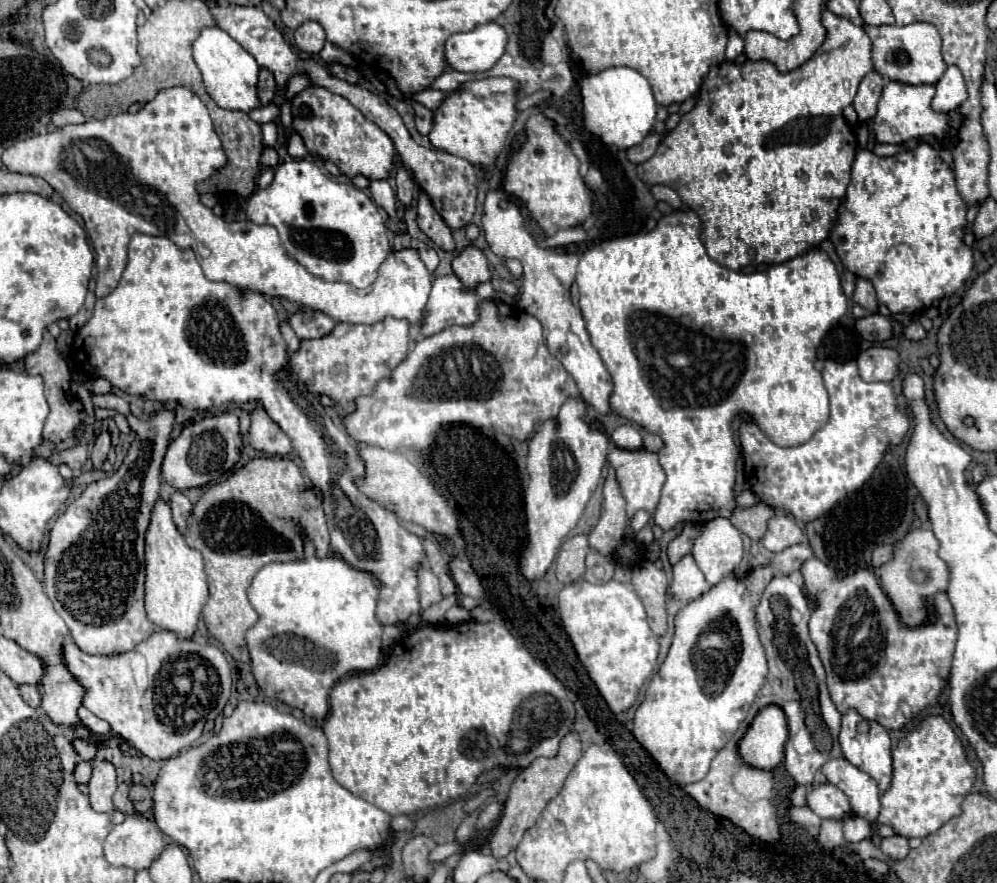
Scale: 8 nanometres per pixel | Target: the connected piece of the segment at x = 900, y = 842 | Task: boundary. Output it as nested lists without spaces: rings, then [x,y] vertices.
[[[893,835],[893,837],[887,837],[883,839],[881,843],[881,851],[885,855],[889,855],[891,859],[905,859],[907,853],[909,853],[909,841],[905,837],[899,837],[899,835]]]

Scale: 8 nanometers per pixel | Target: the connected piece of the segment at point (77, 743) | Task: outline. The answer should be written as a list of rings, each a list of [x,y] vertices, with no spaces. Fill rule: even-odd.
[[[73,739],[73,747],[83,761],[93,761],[97,757],[99,749],[103,747],[103,743],[95,743],[95,741],[87,741],[87,739]]]

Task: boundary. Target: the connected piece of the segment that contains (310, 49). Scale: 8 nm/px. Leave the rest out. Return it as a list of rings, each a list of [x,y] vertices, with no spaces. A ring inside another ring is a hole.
[[[307,21],[295,31],[295,45],[309,55],[317,55],[323,49],[325,41],[325,31],[317,21]]]

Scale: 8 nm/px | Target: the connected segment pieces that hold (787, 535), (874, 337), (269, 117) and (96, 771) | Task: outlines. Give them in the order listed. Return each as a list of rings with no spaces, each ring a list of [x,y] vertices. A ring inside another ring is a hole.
[[[775,515],[769,519],[769,531],[761,541],[769,551],[779,553],[791,545],[799,545],[803,539],[805,535],[793,519],[785,515]]]
[[[873,313],[869,317],[857,319],[855,327],[861,333],[861,337],[871,341],[871,343],[881,343],[881,341],[887,341],[887,339],[893,337],[893,323],[891,323],[891,319],[879,315],[879,313]]]
[[[269,105],[269,107],[263,107],[263,109],[259,107],[259,109],[253,109],[253,111],[247,113],[253,121],[257,121],[259,124],[270,122],[278,117],[279,114],[280,111],[275,105]]]
[[[95,761],[93,763],[93,775],[89,781],[89,797],[91,807],[95,811],[113,811],[113,793],[117,789],[117,773],[115,765],[109,761]]]

